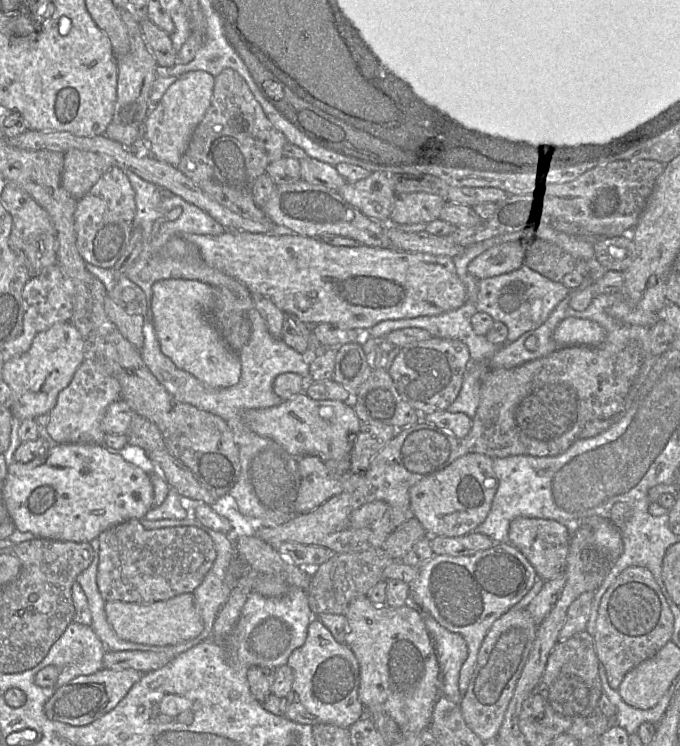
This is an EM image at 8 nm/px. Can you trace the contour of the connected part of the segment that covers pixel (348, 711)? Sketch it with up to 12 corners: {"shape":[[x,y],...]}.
{"shape":[[317,617],[287,665],[284,715],[348,729],[360,670]]}

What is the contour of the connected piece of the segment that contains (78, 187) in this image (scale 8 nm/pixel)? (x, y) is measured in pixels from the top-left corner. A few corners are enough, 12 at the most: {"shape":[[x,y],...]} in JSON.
{"shape":[[64,152],[63,187],[77,200],[113,167],[110,156]]}

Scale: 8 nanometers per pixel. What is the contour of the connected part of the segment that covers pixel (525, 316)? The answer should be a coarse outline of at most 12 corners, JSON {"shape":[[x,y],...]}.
{"shape":[[529,266],[478,281],[476,310],[507,342],[540,327],[571,292]]}

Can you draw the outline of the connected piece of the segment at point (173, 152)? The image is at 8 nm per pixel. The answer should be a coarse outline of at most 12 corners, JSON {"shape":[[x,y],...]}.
{"shape":[[178,76],[143,125],[152,156],[177,166],[215,77]]}

